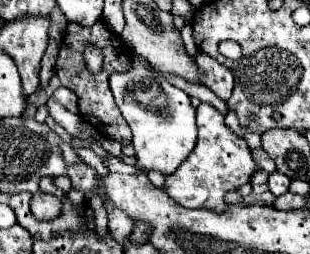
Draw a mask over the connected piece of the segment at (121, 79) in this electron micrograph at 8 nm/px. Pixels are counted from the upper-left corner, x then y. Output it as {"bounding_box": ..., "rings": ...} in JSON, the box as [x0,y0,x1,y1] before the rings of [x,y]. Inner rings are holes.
{"bounding_box":[104,56,196,176],"rings":[[[138,56],[130,58],[128,70],[110,74],[110,88],[124,120],[132,130],[132,144],[136,148],[138,168],[120,162],[114,156],[110,156],[104,162],[106,168],[110,172],[124,172],[124,174],[158,170],[166,176],[174,172],[174,168],[178,168],[178,164],[182,164],[182,160],[190,154],[190,148],[194,148],[194,140],[196,140],[196,120],[194,120],[194,108],[190,104],[190,96],[184,90],[172,86],[164,76],[146,68],[138,60]]]}

